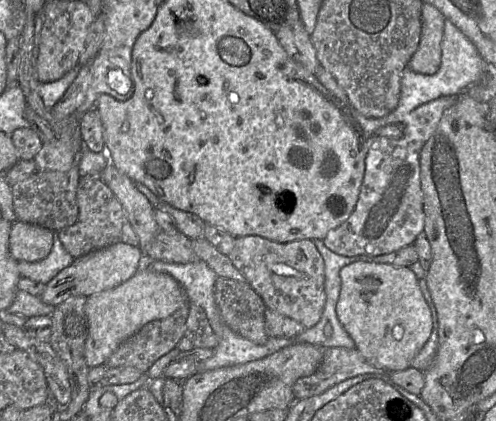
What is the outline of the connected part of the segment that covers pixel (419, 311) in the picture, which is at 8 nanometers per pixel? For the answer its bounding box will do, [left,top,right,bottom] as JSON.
[336,261,433,373]

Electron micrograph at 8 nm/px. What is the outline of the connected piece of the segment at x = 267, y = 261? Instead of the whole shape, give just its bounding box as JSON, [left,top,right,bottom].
[228,235,326,329]

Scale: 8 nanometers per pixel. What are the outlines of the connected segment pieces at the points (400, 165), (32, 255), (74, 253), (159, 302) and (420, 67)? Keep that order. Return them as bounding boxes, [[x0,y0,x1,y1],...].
[[322,94,458,257],[9,222,52,262],[57,176,139,258],[84,255,186,368],[407,2,445,75]]

